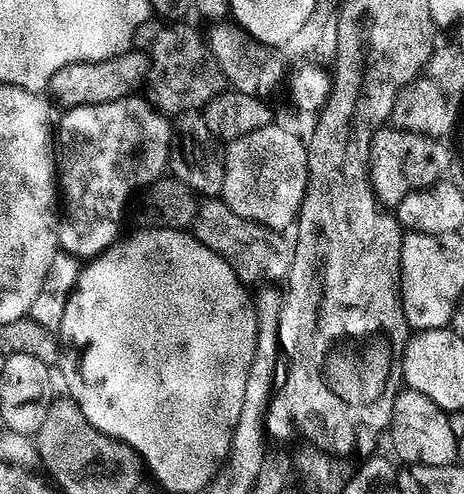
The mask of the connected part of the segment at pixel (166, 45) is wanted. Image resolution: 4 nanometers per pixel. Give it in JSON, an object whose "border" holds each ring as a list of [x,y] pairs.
{"border":[[[148,24],[141,31],[141,38],[147,41],[145,53],[147,56],[147,81],[145,83],[146,97],[168,116],[178,116],[184,112],[195,112],[207,105],[207,102],[218,97],[225,89],[225,79],[210,45],[195,30],[190,30],[187,24]]]}

